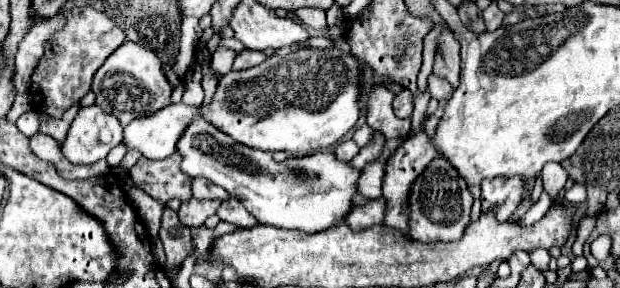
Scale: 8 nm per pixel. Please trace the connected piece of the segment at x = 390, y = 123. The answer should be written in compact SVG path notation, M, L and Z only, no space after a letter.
M375 86L367 96L367 124L377 132L381 132L387 140L407 134L411 126L409 118L399 120L393 114L393 108L391 108L393 98L395 94L385 86Z

